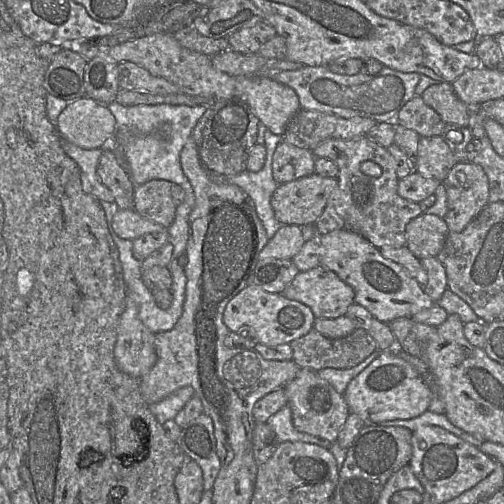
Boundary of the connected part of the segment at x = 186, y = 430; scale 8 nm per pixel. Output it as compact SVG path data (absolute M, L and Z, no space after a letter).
M205 413L181 428L178 445L186 458L194 460L203 474L204 491L212 490L220 469L212 420Z

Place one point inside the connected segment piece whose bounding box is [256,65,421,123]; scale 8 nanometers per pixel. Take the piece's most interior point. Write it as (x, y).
(380, 96)

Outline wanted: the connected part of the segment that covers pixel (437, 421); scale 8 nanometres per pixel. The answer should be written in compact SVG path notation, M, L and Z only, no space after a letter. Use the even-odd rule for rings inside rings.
M436 384L428 411L412 419L384 421L378 425L404 427L410 431L414 431L423 426L439 426L454 435L460 435L460 432L454 428L454 425L444 414L444 404L438 395L438 386Z

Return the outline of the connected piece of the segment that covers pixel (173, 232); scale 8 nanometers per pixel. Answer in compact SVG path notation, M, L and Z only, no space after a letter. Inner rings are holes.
M117 102L107 105L116 119L116 132L114 141L117 152L126 166L134 184L141 185L151 180L166 180L180 185L185 191L182 204L176 207L174 222L167 229L168 242L173 245L172 258L177 259L184 254L189 238L189 216L195 205L193 188L185 176L180 162L181 151L192 131L207 111L205 105L187 106L172 104L134 105L125 106ZM165 127L166 135L156 136L156 130Z

